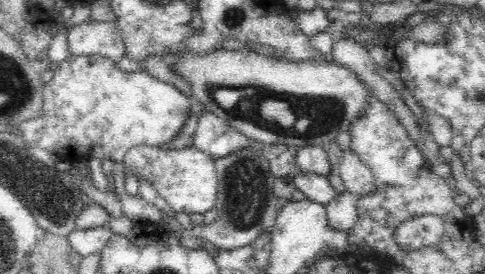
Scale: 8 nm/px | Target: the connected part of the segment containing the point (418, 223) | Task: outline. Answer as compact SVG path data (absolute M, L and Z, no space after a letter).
M428 214L421 218L408 219L402 221L394 232L394 240L396 245L410 253L432 247L444 237L445 228L444 221L438 215Z

